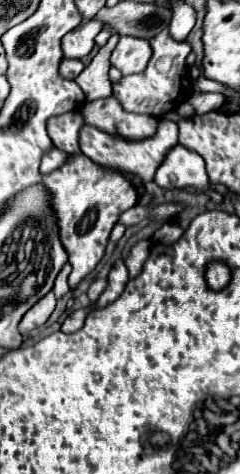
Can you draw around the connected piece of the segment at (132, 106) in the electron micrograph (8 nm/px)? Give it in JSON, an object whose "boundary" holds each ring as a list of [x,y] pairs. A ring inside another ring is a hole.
{"boundary":[[[168,30],[154,36],[150,40],[150,46],[154,54],[148,62],[148,68],[140,74],[122,76],[116,84],[112,84],[112,96],[122,104],[126,112],[162,118],[164,114],[172,112],[176,106],[186,102],[192,94],[192,82],[190,82],[188,66],[186,66],[186,58],[192,52],[192,48],[188,42],[176,42]]]}

